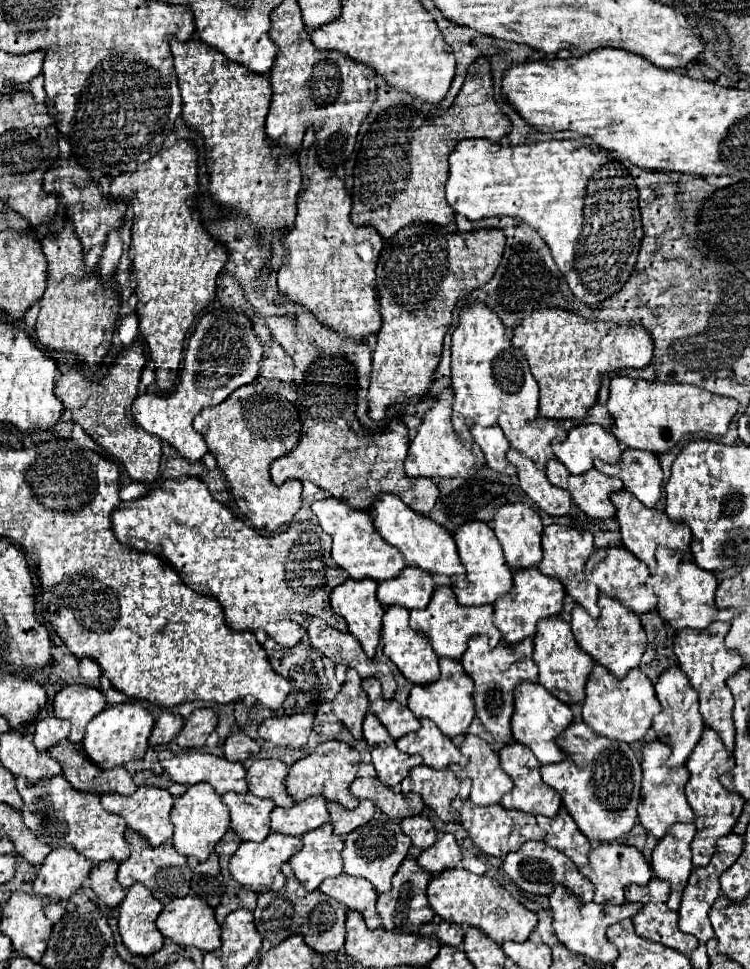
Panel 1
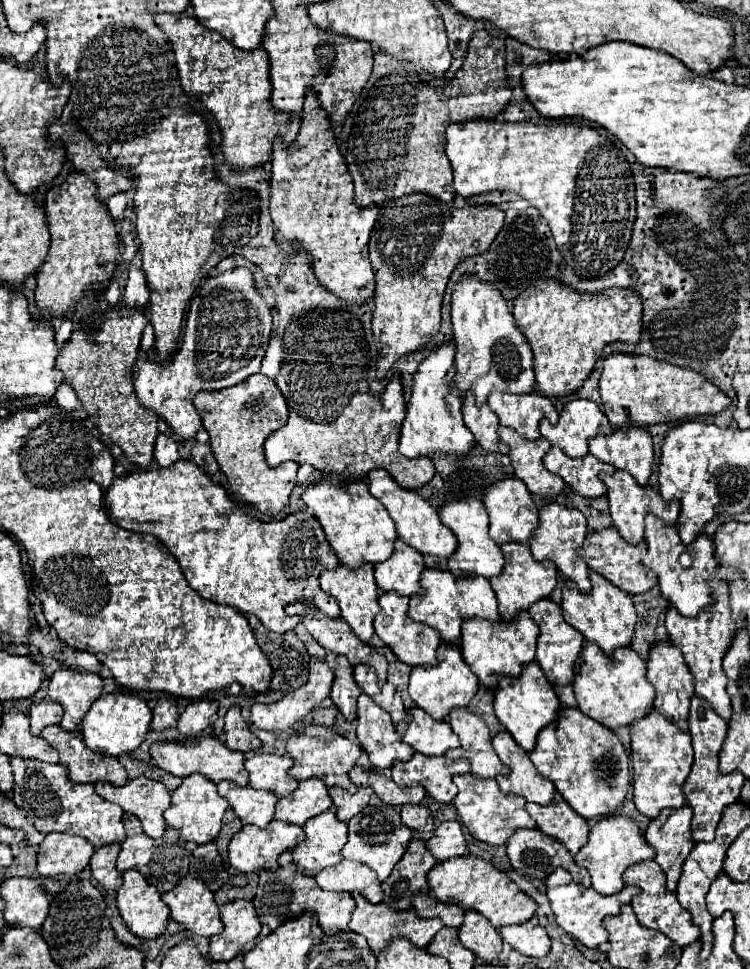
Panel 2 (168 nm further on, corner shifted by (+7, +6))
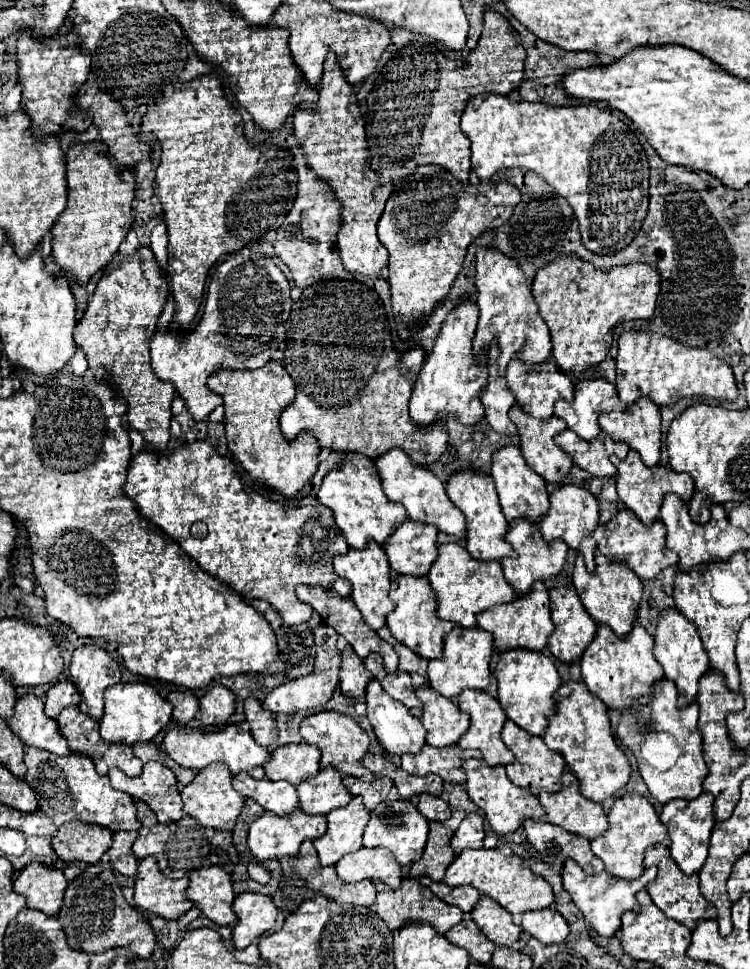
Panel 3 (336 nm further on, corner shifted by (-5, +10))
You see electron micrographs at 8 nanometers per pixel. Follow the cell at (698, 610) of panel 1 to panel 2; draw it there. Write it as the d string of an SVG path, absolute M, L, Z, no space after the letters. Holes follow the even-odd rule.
M647 515L644 532L642 543L646 545L646 553L642 557L642 565L656 573L662 597L684 617L696 617L700 611L708 609L712 605L710 579L718 567L718 561L714 557L714 543L702 533L690 547L684 547L676 529L664 525L656 515ZM682 551L688 551L692 555L692 565L688 569L684 569L678 561L678 555Z

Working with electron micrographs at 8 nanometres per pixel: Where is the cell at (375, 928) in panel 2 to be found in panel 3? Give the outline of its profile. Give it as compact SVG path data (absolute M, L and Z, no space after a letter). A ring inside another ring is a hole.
M404 879L404 883L398 889L388 889L388 885L384 883L374 883L376 885L376 909L378 915L384 919L384 923L388 925L388 929L396 931L406 923L430 923L438 933L446 933L448 929L452 929L454 925L458 925L464 919L464 913L460 909L456 909L454 905L448 905L444 901L440 901L426 885L422 885L420 881L410 881Z

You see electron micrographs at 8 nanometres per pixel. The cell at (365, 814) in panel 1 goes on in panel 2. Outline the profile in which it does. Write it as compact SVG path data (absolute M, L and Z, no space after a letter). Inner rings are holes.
M332 787L330 789L330 797L332 797L332 803L336 807L336 815L340 821L348 821L352 819L354 815L358 815L370 801L370 795L374 791L368 787L368 789L358 789L358 793L350 795L348 791L344 789L338 789L338 787Z

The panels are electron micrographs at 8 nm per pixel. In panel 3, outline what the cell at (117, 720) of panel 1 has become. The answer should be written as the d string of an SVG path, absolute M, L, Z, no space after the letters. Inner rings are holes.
M118 683L104 693L104 715L100 719L100 735L108 743L134 745L138 741L152 741L156 733L168 725L172 717L172 705L158 695L152 685L146 683Z

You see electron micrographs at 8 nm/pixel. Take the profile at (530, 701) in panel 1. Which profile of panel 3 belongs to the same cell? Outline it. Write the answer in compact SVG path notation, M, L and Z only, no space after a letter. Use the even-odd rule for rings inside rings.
M510 649L500 655L496 663L496 681L498 681L498 701L510 721L528 731L530 735L542 735L548 725L548 715L552 715L554 693L560 687L562 679L556 671L556 665L550 657L540 651L528 649Z

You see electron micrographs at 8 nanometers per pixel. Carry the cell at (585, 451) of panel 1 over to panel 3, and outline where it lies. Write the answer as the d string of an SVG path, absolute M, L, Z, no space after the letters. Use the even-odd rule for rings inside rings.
M598 377L582 379L576 385L572 401L556 401L554 413L568 423L578 437L592 441L600 433L598 417L608 411L624 411L626 405L616 393L616 385Z

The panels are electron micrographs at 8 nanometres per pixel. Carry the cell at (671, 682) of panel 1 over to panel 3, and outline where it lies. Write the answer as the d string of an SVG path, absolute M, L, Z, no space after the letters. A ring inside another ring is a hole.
M676 607L664 609L658 615L656 633L654 633L654 657L664 667L666 677L676 683L678 693L685 696L685 701L687 703L695 701L698 693L698 681L710 669L708 653L704 653L704 645L700 641L700 635L692 627L692 623Z

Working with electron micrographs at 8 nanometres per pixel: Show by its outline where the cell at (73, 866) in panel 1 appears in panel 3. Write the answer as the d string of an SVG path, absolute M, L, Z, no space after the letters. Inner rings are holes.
M66 821L52 837L52 847L62 861L98 863L112 845L112 831L82 821Z

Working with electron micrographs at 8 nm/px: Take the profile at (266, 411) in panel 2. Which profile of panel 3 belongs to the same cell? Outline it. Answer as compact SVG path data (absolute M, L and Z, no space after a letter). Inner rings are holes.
M268 361L268 365L264 365L260 369L218 369L216 373L212 373L212 377L208 377L208 387L214 393L220 393L224 397L224 409L226 409L224 425L226 425L228 449L232 451L234 459L256 481L264 483L266 487L276 489L284 497L294 497L316 473L321 448L316 438L310 433L304 432L295 440L288 441L280 431L280 413L294 399L294 381L286 373L284 365L280 365L276 361Z

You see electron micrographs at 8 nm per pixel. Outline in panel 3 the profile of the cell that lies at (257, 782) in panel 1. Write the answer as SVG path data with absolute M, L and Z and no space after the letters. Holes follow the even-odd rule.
M290 743L272 751L270 761L264 763L266 777L272 781L288 781L298 785L320 771L320 749L306 743Z

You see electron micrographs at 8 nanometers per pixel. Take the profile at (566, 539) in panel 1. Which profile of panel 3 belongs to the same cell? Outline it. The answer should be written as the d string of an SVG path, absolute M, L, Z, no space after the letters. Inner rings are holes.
M562 485L558 491L554 491L550 495L550 509L540 519L540 531L544 541L554 541L554 539L566 541L572 549L584 555L584 561L590 573L596 567L594 563L596 541L592 539L592 533L596 527L598 527L598 501L586 487L578 487L578 485Z

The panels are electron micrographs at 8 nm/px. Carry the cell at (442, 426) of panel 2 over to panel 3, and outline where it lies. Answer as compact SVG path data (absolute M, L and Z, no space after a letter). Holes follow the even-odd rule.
M468 297L460 299L448 313L442 329L436 337L432 353L426 357L422 371L414 383L410 397L410 417L418 425L430 425L438 419L456 413L460 423L474 425L484 417L484 407L480 401L480 389L488 381L488 355L486 351L476 355L472 349L472 339L476 333L478 309Z

